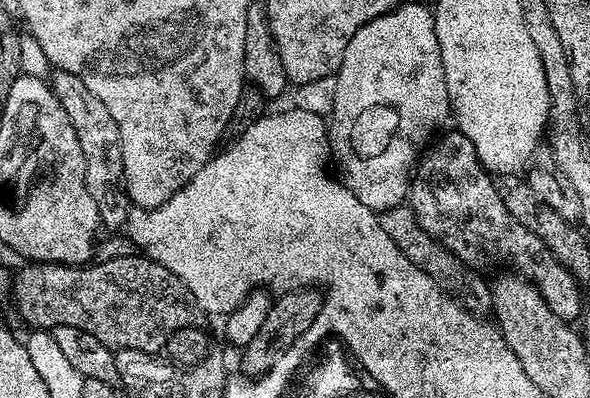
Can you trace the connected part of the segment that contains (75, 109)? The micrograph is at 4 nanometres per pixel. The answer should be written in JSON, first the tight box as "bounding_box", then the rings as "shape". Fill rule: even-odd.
{"bounding_box":[50,69,130,231],"shape":[[[56,69],[51,74],[50,84],[58,103],[62,103],[62,111],[66,111],[66,119],[70,119],[70,127],[74,127],[74,135],[78,135],[78,144],[82,146],[82,159],[86,159],[86,191],[90,191],[90,199],[94,199],[94,207],[98,207],[101,226],[108,231],[123,230],[130,212],[130,202],[124,191],[122,139],[118,139],[118,123],[114,123],[102,99],[93,95],[78,75]]]}

